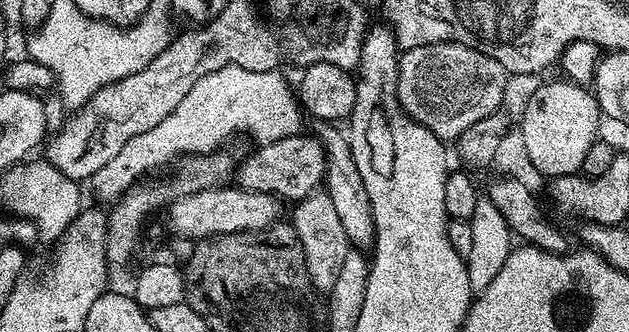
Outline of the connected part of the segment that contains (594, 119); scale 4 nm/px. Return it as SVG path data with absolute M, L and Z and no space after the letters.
M557 78L551 84L542 84L526 100L526 109L522 112L522 148L530 159L530 164L545 178L573 176L582 172L582 163L592 150L594 141L599 139L598 118L600 111L597 98L589 87L571 84L565 78Z

